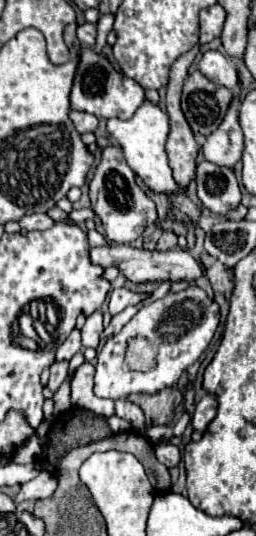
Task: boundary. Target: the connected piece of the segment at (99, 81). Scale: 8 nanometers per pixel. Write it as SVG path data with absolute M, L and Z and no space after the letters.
M84 48L80 54L80 64L78 64L78 72L74 78L74 86L72 86L72 94L70 94L70 106L74 110L82 110L82 112L90 112L98 118L120 118L120 120L130 120L134 116L134 112L144 104L146 96L144 96L144 88L132 80L122 76L106 58L102 58L100 54L94 54L92 48Z

